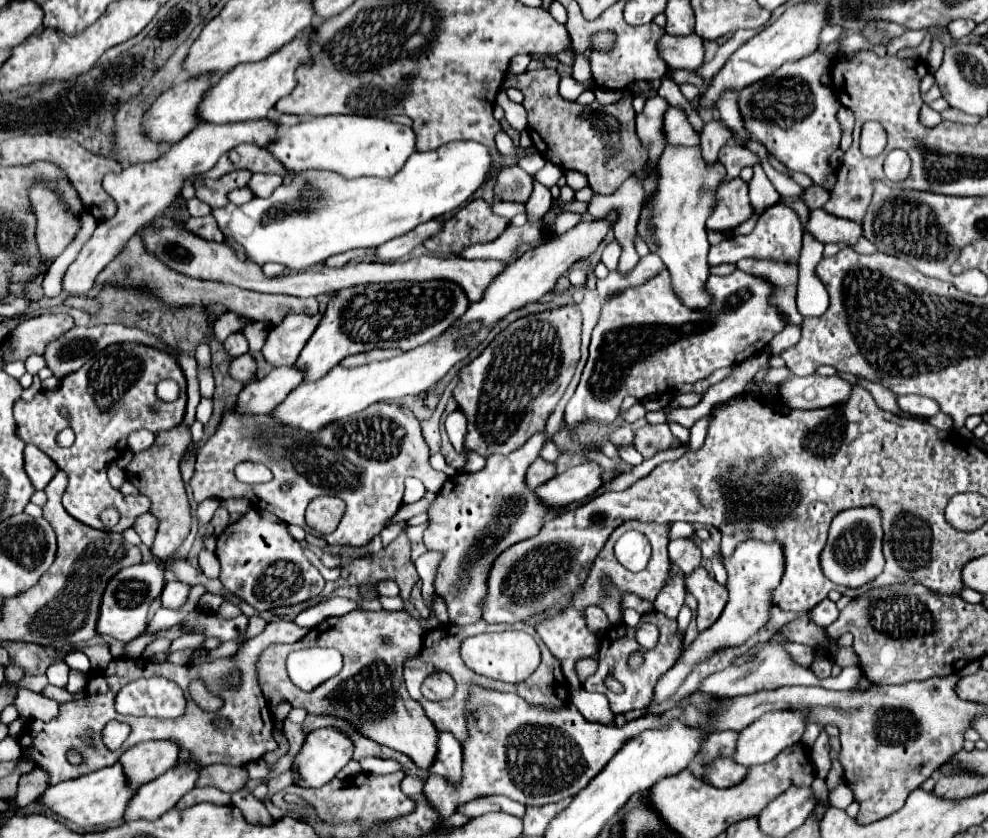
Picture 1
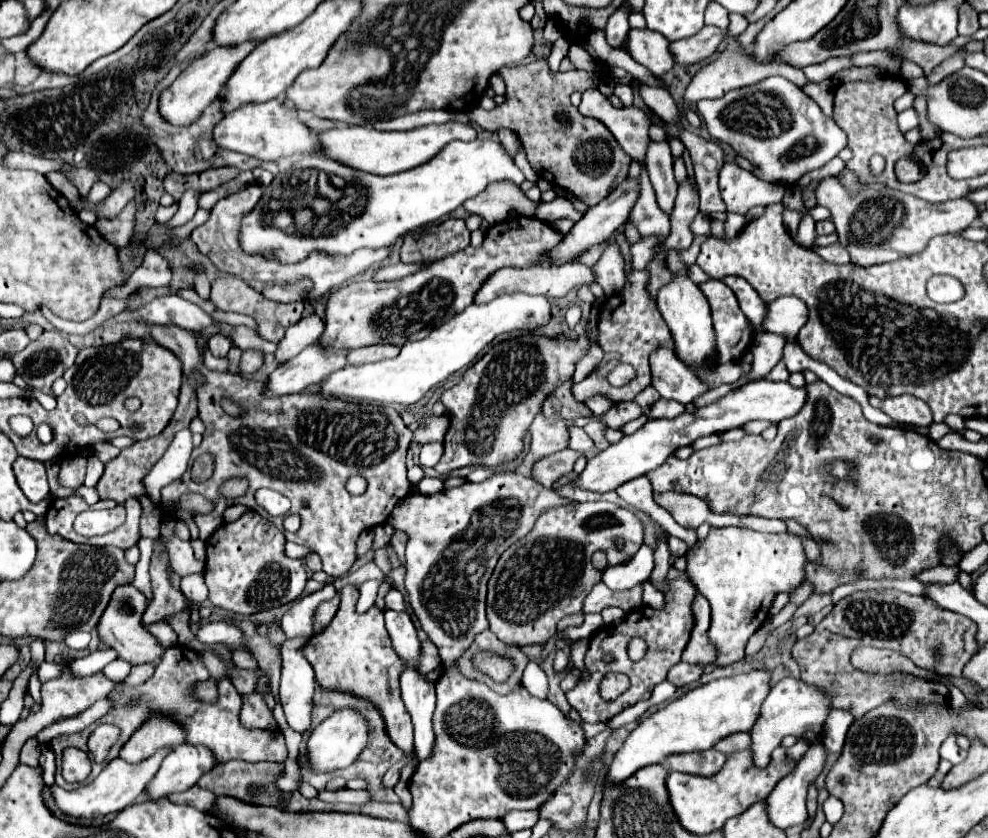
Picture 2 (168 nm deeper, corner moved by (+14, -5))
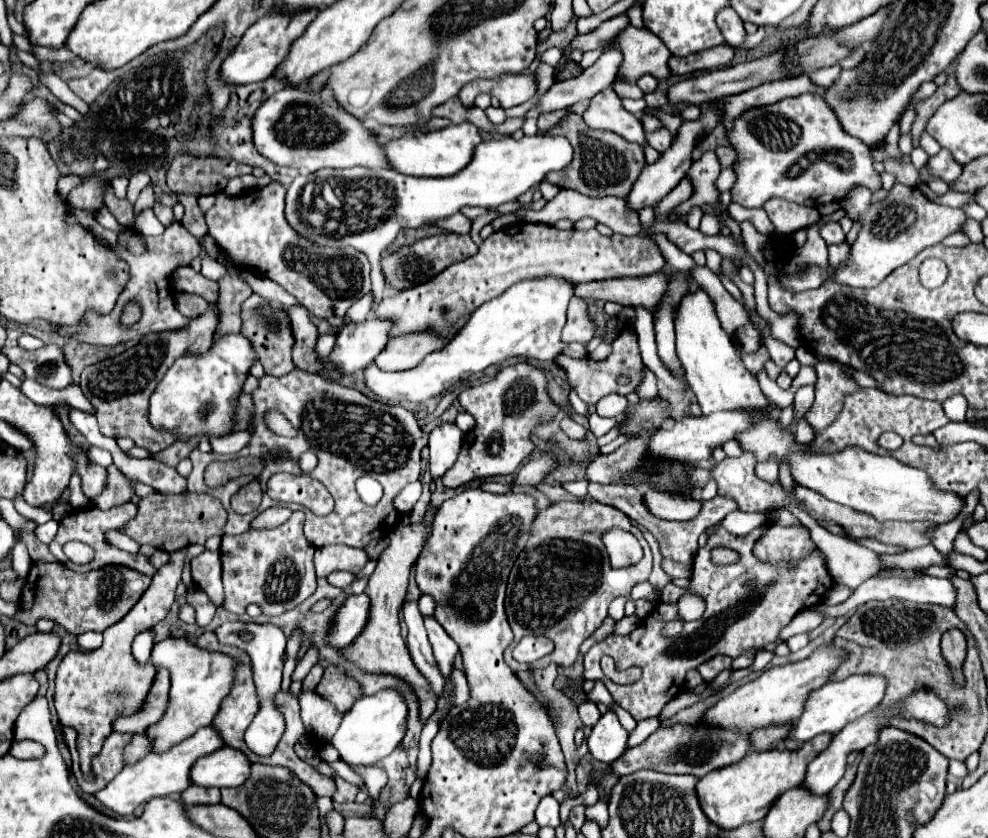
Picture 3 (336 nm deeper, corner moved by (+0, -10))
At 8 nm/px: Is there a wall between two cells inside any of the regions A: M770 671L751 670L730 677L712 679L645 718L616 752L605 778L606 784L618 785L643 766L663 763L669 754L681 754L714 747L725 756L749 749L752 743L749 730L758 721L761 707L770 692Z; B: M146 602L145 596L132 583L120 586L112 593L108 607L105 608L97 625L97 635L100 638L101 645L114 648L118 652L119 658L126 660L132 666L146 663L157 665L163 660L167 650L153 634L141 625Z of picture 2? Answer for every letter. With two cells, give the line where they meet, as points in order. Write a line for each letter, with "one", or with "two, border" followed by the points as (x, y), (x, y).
A: two, border (748, 731), (731, 733), (712, 746)
B: one

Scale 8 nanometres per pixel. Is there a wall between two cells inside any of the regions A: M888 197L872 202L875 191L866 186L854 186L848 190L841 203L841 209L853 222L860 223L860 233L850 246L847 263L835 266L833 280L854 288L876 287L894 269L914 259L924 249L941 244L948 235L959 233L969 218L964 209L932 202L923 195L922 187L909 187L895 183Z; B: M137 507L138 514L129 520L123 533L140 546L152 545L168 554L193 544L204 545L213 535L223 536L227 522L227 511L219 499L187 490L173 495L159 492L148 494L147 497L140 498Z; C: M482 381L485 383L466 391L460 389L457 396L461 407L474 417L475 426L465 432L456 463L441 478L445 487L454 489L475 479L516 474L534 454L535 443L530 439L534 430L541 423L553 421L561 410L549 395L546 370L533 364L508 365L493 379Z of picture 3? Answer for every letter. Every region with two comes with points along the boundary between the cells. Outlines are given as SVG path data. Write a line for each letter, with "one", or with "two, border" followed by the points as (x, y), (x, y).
A: one
B: one
C: one

